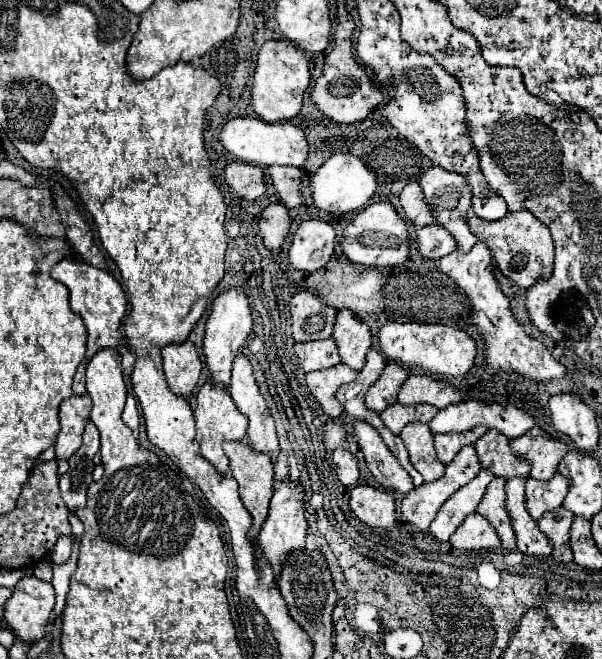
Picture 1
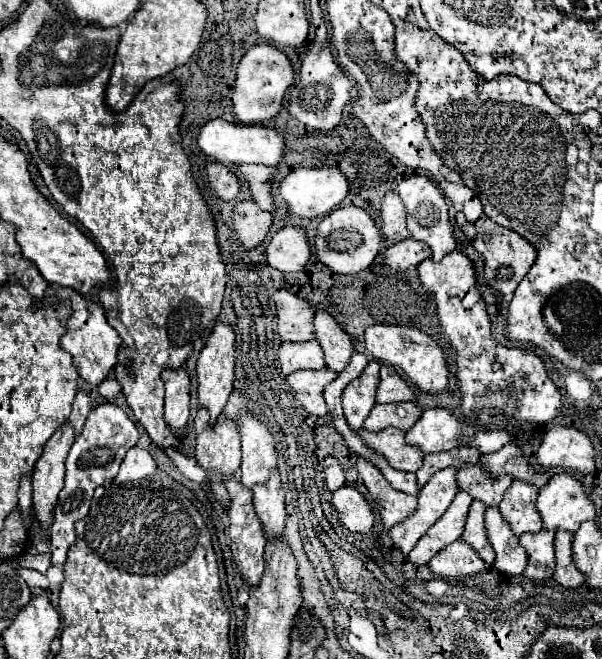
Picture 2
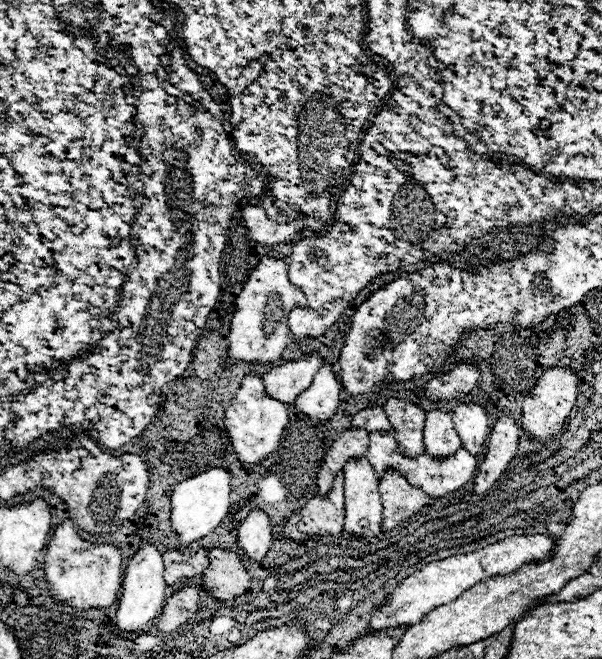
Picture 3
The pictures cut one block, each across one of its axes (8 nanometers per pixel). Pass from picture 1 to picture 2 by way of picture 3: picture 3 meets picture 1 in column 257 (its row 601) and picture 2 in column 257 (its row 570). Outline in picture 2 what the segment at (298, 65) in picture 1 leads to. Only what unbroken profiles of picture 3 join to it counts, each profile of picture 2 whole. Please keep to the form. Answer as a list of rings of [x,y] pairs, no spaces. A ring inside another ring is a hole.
[[[258,44],[246,52],[238,66],[238,76],[234,84],[234,114],[242,124],[258,124],[274,118],[280,108],[286,90],[294,84],[294,68],[284,52],[270,44]]]

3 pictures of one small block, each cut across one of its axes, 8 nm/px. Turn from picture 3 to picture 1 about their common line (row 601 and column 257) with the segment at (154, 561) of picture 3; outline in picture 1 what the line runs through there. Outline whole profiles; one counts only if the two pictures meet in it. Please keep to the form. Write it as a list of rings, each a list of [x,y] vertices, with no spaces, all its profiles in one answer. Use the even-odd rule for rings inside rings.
[[[236,118],[224,124],[220,132],[220,142],[232,156],[256,166],[280,164],[280,166],[300,168],[308,156],[308,142],[304,138],[304,130],[290,122],[268,124],[262,122],[260,118]]]

